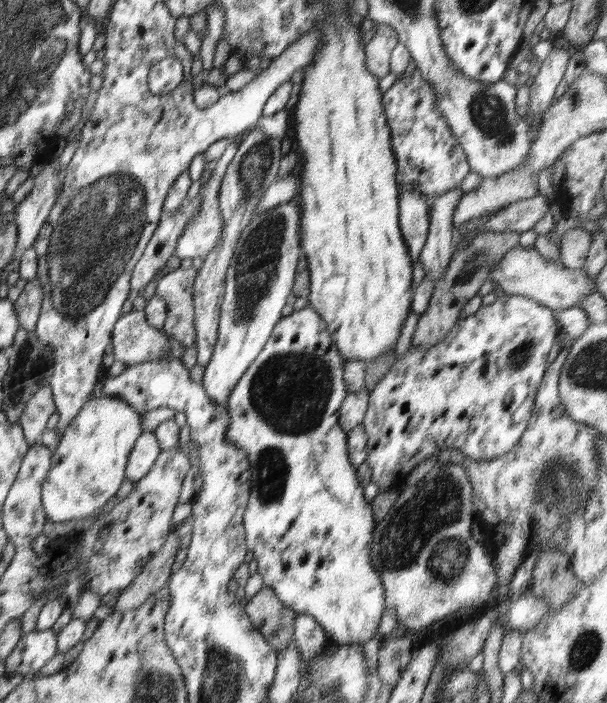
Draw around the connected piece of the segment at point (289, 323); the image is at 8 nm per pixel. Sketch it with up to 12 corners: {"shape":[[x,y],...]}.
{"shape":[[310,304],[228,397],[263,586],[329,640],[385,610]]}

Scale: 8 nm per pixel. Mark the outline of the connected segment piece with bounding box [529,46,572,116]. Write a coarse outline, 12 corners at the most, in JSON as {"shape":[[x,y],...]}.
{"shape":[[553,46],[529,87],[529,113],[556,99],[570,49]]}

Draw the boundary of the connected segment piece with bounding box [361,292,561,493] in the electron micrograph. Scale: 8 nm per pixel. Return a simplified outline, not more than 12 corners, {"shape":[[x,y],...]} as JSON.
{"shape":[[522,295],[411,345],[369,392],[384,492],[520,441],[555,311]]}

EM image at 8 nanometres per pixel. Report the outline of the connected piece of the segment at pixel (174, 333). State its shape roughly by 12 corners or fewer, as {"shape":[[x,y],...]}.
{"shape":[[196,267],[162,277],[155,295],[166,301],[163,331],[195,344]]}

